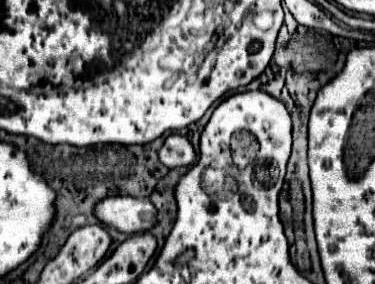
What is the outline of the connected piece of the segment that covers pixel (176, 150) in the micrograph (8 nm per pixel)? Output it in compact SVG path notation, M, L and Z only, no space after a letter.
M172 133L170 137L166 137L162 149L160 149L160 161L168 167L168 169L176 169L176 167L190 167L196 159L196 151L190 143L188 137Z

